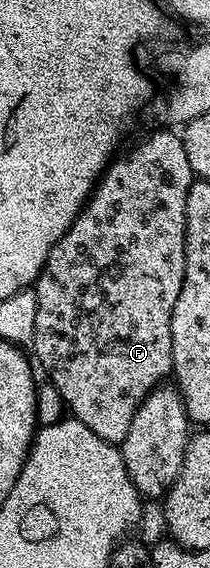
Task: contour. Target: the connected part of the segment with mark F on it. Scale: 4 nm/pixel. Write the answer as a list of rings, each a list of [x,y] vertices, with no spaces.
[[[152,132],[133,148],[126,148],[105,168],[104,175],[92,189],[88,203],[72,220],[68,232],[52,247],[44,269],[36,278],[34,291],[38,298],[38,314],[34,314],[34,334],[30,345],[31,351],[36,351],[35,363],[44,367],[44,372],[48,375],[45,376],[47,383],[58,390],[65,409],[90,430],[94,430],[98,438],[113,442],[126,438],[126,430],[130,430],[130,422],[134,422],[138,406],[142,406],[142,402],[154,388],[160,387],[169,379],[172,370],[172,311],[174,302],[178,302],[178,294],[182,294],[182,282],[186,274],[186,198],[194,179],[187,160],[186,146],[177,133],[175,136],[172,132]]]

